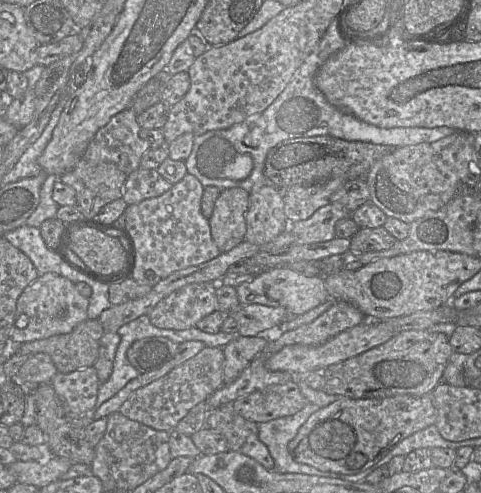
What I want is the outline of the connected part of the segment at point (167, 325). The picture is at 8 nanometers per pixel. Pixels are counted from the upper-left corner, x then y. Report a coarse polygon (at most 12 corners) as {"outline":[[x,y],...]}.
{"outline":[[217,283],[186,285],[148,314],[184,330],[219,310]]}

